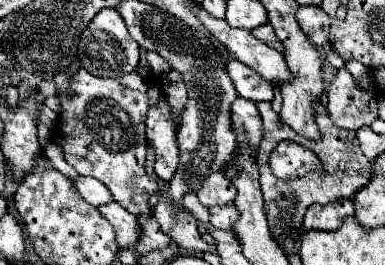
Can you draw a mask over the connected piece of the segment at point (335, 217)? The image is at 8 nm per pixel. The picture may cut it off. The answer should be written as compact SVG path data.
M346 198L326 204L326 206L314 204L306 210L304 228L306 230L328 230L328 232L338 230L346 216L354 216L354 204Z

